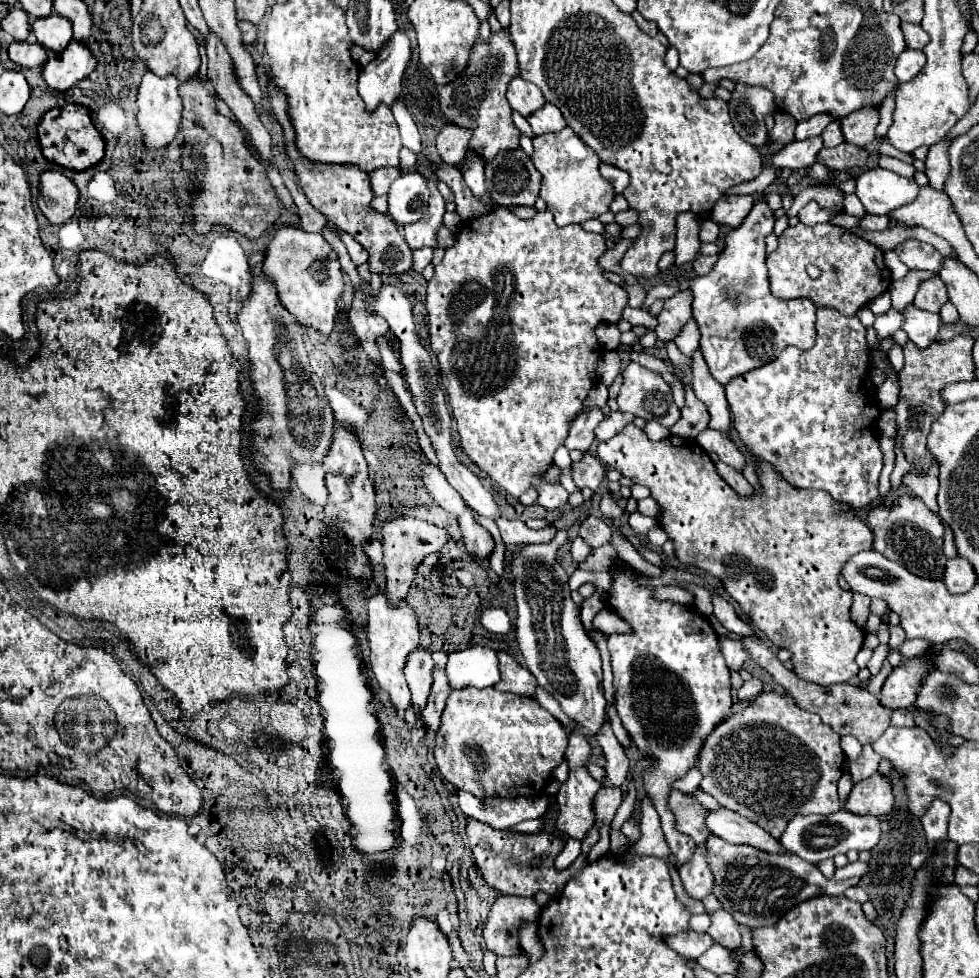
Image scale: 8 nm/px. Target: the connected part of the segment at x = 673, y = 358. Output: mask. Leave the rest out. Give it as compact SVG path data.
M673 340L666 342L667 356L674 367L679 368L690 368L691 359L683 355L679 350Z

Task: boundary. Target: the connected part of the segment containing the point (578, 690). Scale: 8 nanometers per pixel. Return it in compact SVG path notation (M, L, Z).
M558 530L548 544L528 544L508 556L514 574L514 598L518 604L516 640L526 660L526 668L536 676L538 684L546 688L576 724L596 734L604 720L604 692L602 692L602 664L600 652L590 636L584 632L578 616L578 606L570 598L568 574L556 562L556 550L568 540L566 530Z

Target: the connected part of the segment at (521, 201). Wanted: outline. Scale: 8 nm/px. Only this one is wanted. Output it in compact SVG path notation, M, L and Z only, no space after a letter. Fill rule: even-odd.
M518 146L514 152L500 152L486 164L486 188L500 206L534 206L542 174L532 164L532 158Z

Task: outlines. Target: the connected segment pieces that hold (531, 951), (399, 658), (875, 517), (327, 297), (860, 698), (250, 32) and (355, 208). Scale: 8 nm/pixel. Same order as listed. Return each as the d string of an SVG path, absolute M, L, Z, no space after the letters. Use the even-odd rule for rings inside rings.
M524 922L520 928L520 946L530 956L530 962L536 962L542 956L542 946L538 942L536 930L538 930L536 922Z
M380 588L368 600L368 642L372 672L380 688L390 694L390 702L396 710L406 710L410 706L410 690L404 680L404 664L406 656L420 646L420 624L416 610L406 600L390 604L386 588Z
M900 494L892 506L874 506L868 512L868 526L874 532L874 550L886 558L902 564L916 576L942 580L946 568L946 556L942 552L944 526L938 514L934 514L920 496Z
M292 224L280 226L268 244L262 270L276 282L280 302L302 326L316 328L320 334L332 332L338 300L344 292L344 278L338 254L330 248L330 244L326 244L324 236L308 234L300 226Z
M744 638L742 640L746 650L750 652L752 660L756 660L766 672L772 674L772 678L784 686L784 690L794 698L794 702L798 704L798 708L806 710L806 712L814 712L820 716L820 720L824 724L828 724L834 732L838 732L840 736L854 736L860 740L860 744L872 744L874 740L878 740L878 736L882 736L882 732L890 726L890 716L892 710L882 706L880 698L870 694L866 688L860 686L852 686L852 684L834 684L834 686L820 686L808 680L798 678L792 670L786 670L782 666L782 662L770 652L770 648L758 640L752 638Z
M239 21L238 27L241 31L244 44L249 44L256 41L258 29L255 25L248 21Z
M266 84L268 98L270 98L270 108L274 118L284 130L284 140L286 140L286 154L290 162L294 164L294 174L298 178L298 186L304 190L306 198L310 204L322 212L336 228L342 232L354 236L370 254L370 270L378 274L400 274L412 268L412 250L408 248L402 232L398 232L398 226L390 220L390 216L380 214L372 210L370 202L374 198L374 192L370 188L370 174L362 172L356 164L314 164L312 160L304 160L304 156L294 148L294 130L290 128L290 122L286 120L286 96L274 88L274 84Z

